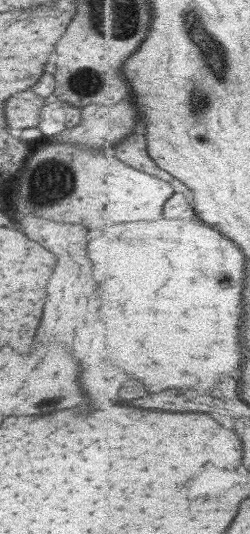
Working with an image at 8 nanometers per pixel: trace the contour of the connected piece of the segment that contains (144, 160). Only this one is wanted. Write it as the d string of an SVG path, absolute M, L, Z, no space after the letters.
M134 131L122 142L119 142L113 150L114 154L125 164L129 164L137 170L143 170L147 174L153 174L157 178L165 178L167 181L173 180L173 176L167 171L163 172L147 154L147 138L143 133Z

